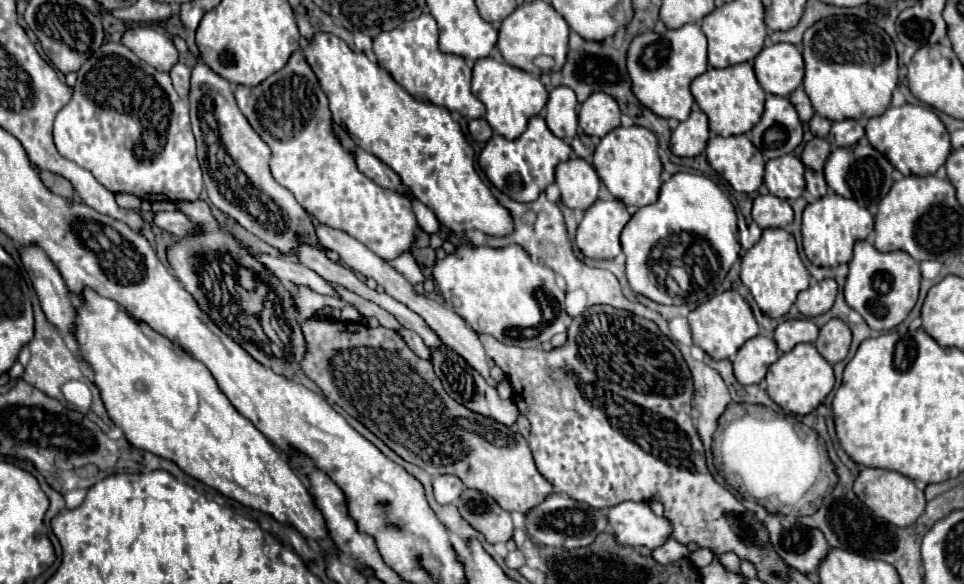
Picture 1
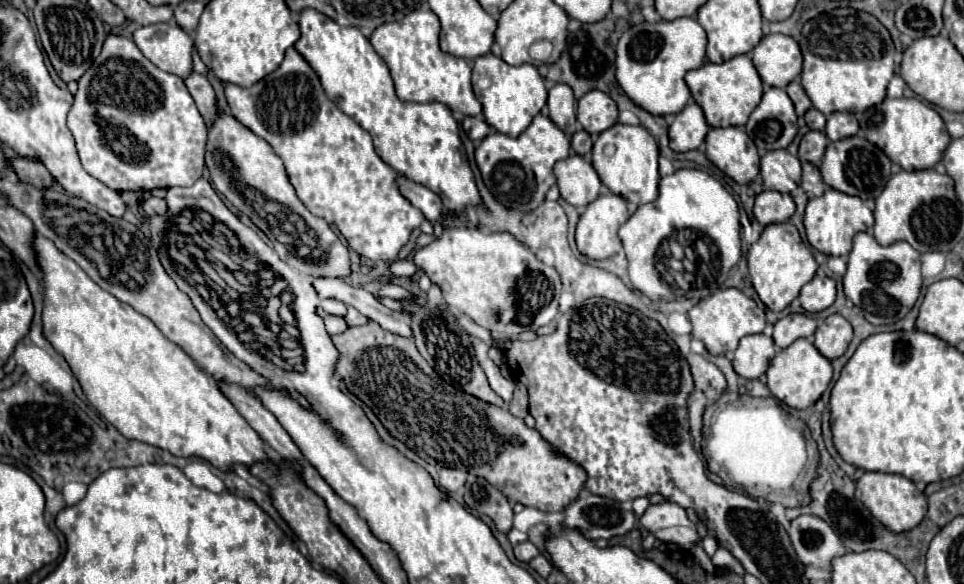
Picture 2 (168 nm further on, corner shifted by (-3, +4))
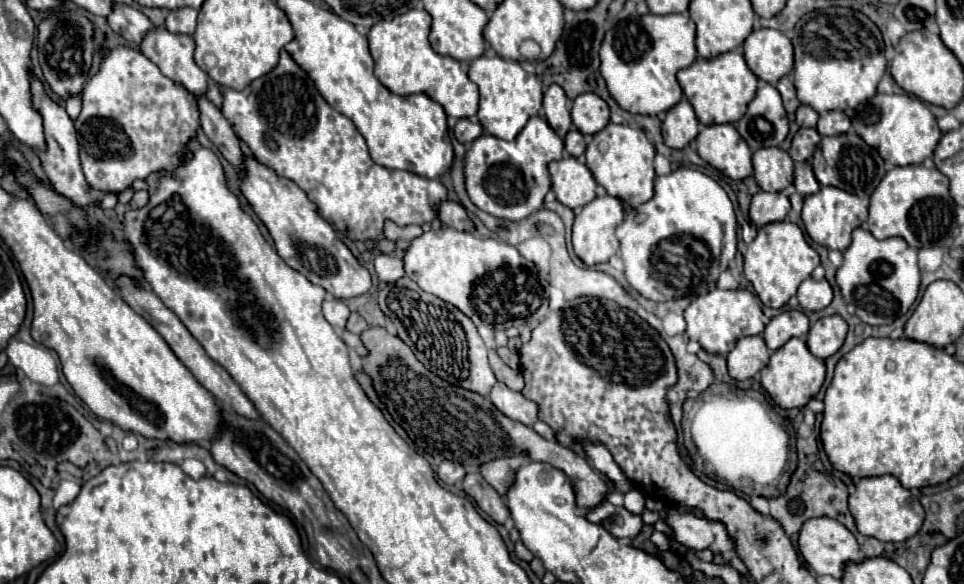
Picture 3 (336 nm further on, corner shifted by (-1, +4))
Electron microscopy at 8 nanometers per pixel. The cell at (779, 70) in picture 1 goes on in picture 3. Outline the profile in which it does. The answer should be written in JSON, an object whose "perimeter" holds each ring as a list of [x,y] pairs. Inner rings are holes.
{"perimeter":[[[753,30],[743,44],[743,54],[751,72],[769,84],[777,84],[793,70],[793,44],[779,30]]]}

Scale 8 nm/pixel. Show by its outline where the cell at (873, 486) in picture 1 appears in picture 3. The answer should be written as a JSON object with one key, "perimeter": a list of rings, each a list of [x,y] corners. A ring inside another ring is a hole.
{"perimeter":[[[895,476],[861,478],[857,482],[855,492],[849,496],[849,510],[853,512],[853,518],[861,534],[873,536],[883,542],[903,542],[915,536],[925,518],[919,500],[907,488],[903,488]]]}

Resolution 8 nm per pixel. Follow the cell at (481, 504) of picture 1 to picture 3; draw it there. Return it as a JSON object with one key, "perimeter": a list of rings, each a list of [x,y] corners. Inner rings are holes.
{"perimeter":[[[473,472],[473,474],[467,474],[465,476],[463,490],[497,524],[505,524],[509,520],[509,508],[507,508],[507,504],[503,502],[503,498],[497,494],[497,490],[479,472]]]}

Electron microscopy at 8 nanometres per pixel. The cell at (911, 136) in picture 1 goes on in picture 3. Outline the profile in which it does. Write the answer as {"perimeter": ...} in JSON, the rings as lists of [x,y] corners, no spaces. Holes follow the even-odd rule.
{"perimeter":[[[877,94],[871,100],[867,100],[865,104],[859,104],[853,118],[853,128],[855,132],[871,146],[877,148],[877,152],[881,152],[881,158],[895,164],[895,166],[909,166],[909,164],[923,164],[925,158],[931,158],[943,132],[937,126],[935,116],[929,112],[926,103],[915,96],[909,94]]]}

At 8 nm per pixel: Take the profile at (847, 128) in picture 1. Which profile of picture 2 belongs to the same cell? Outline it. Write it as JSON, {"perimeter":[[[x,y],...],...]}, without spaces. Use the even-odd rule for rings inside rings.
{"perimeter":[[[833,112],[827,116],[825,134],[829,140],[841,140],[847,136],[855,136],[859,130],[857,118],[849,112]]]}

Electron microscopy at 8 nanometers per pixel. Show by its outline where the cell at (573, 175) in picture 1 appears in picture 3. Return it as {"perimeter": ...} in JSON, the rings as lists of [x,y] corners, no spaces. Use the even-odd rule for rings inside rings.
{"perimeter":[[[565,156],[549,164],[553,192],[557,200],[569,208],[585,206],[595,198],[597,182],[591,170],[573,156]]]}

